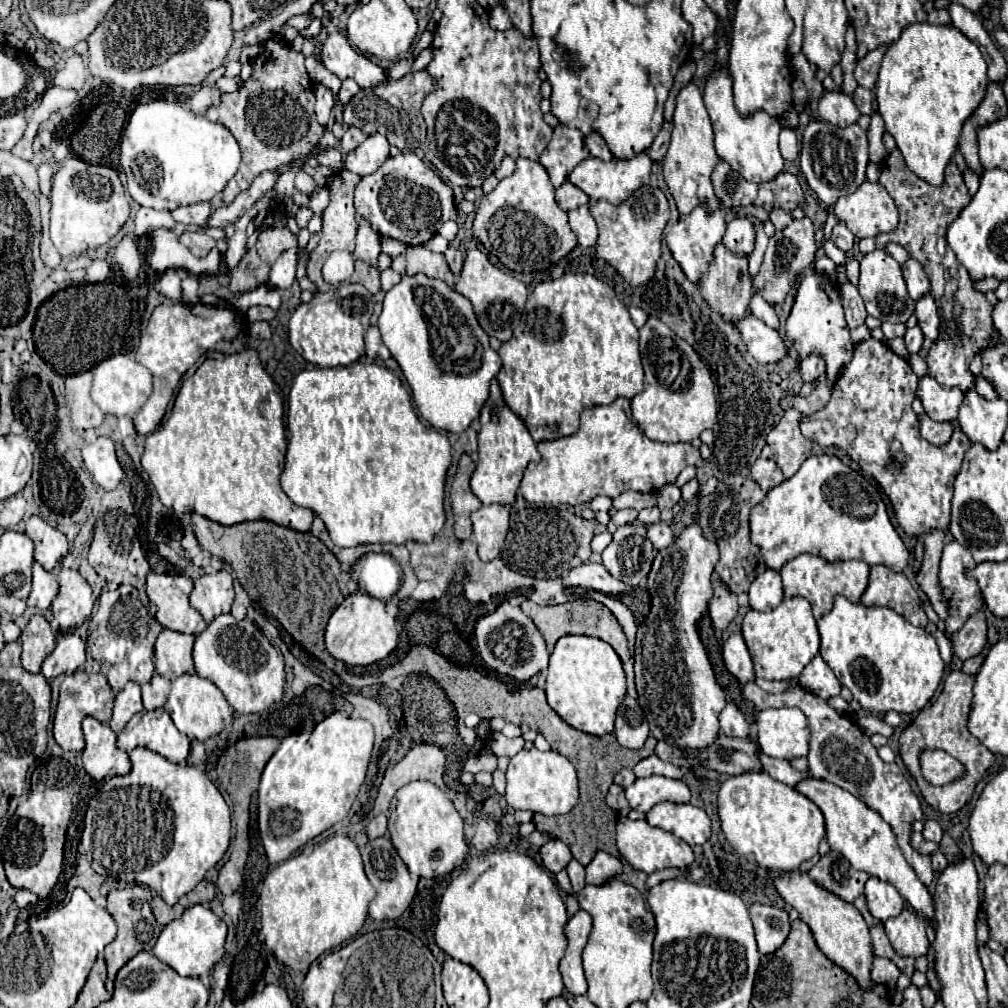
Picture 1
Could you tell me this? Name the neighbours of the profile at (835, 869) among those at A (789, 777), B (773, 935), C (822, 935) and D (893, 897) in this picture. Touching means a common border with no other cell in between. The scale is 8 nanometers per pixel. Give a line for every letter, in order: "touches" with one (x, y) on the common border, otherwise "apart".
A: apart
B: apart
C: touches (827, 890)
D: touches (864, 885)

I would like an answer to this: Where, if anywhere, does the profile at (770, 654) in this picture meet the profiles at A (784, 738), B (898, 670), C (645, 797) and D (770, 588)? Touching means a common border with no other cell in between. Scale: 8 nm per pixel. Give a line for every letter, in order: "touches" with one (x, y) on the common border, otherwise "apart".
A: apart
B: touches (819, 636)
C: apart
D: touches (767, 611)

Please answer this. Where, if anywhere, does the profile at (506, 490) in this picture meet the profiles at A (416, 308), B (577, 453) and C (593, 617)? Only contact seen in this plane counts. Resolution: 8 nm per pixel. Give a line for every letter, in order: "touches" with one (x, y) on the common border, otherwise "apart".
A: touches (486, 400)
B: touches (528, 464)
C: apart

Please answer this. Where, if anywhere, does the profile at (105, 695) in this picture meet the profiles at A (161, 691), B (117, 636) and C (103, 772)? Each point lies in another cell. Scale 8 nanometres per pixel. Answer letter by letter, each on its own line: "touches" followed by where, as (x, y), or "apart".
A: apart
B: touches (108, 682)
C: touches (82, 730)

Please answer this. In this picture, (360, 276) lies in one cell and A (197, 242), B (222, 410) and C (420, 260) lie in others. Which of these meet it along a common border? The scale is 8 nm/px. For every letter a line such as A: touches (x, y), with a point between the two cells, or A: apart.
A: apart
B: apart
C: apart

